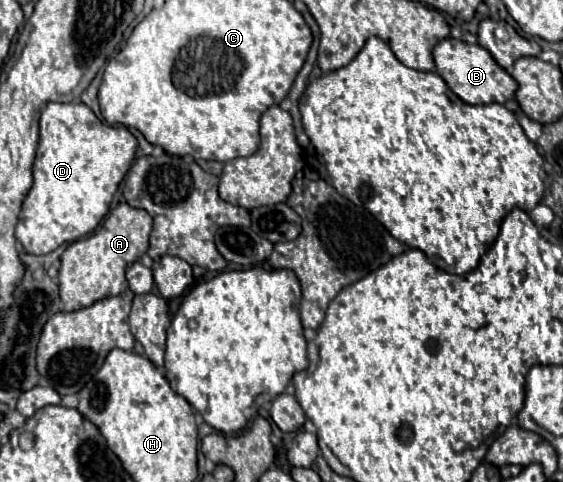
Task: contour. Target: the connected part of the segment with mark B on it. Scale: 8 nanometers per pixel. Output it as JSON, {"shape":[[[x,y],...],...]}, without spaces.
{"shape":[[[445,38],[435,46],[433,60],[437,66],[437,74],[467,104],[491,104],[491,102],[505,104],[517,92],[517,82],[479,44],[467,44],[463,40]]]}

